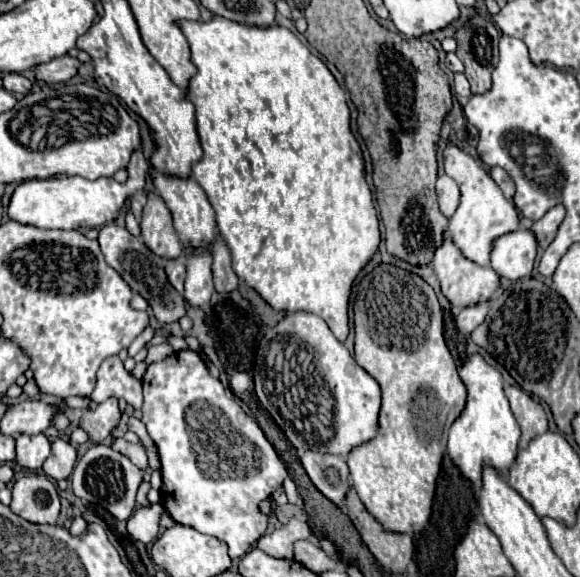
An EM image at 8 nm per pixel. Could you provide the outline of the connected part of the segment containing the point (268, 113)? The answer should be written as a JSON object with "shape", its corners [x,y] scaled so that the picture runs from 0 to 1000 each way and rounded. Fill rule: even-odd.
{"shape":[[[366,28],[362,35],[303,35],[303,45],[321,62],[331,107],[338,111],[341,125],[324,139],[321,173],[328,173],[338,187],[338,225],[345,239],[345,253],[352,260],[348,274],[331,284],[331,308],[355,329],[369,364],[372,364],[372,392],[383,416],[393,423],[400,440],[400,464],[431,499],[438,499],[472,537],[490,541],[538,541],[562,555],[572,579],[593,593],[600,582],[600,516],[603,499],[617,471],[634,458],[641,440],[652,433],[655,423],[655,399],[652,378],[641,354],[641,333],[628,308],[628,277],[617,243],[603,225],[603,187],[597,180],[597,163],[583,149],[579,135],[569,128],[562,111],[541,97],[531,80],[524,80],[507,55],[490,45],[469,42],[462,49],[424,45],[403,35],[390,35],[383,28]]]}

